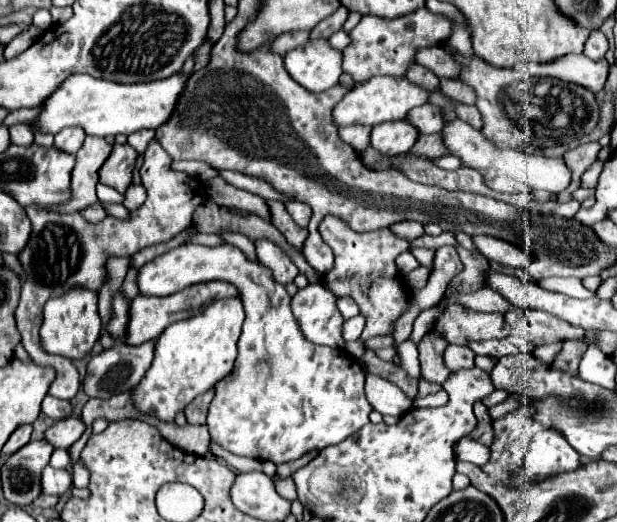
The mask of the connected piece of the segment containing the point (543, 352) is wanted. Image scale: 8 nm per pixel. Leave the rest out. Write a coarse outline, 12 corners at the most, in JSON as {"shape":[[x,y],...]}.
{"shape":[[563,340],[538,346],[533,355],[551,364],[561,350]]}

